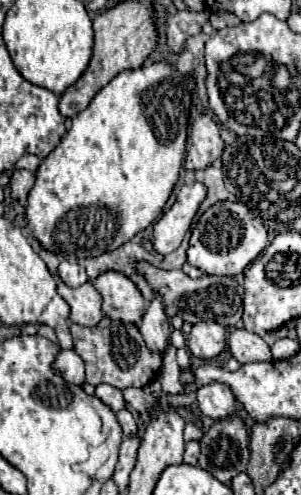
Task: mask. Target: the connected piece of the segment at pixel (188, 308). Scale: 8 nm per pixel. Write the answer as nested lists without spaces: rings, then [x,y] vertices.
[[[137,261],[135,269],[147,279],[147,285],[155,295],[161,295],[163,307],[167,317],[179,315],[183,321],[189,323],[201,323],[201,321],[215,321],[223,327],[233,327],[241,315],[243,315],[243,297],[239,293],[239,283],[233,277],[201,277],[201,279],[191,279],[185,275],[181,269],[159,269],[151,265],[149,261]]]

